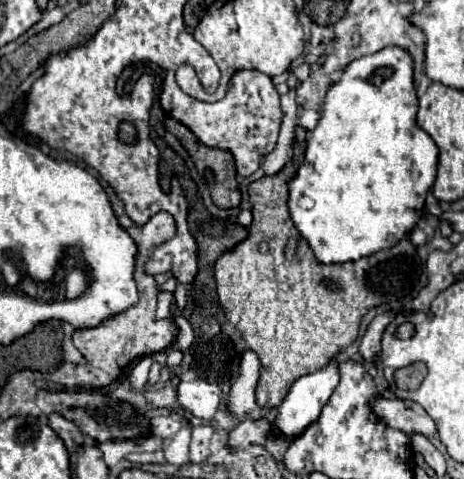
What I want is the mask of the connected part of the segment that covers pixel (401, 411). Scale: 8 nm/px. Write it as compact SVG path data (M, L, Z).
M376 398L370 404L372 414L378 422L384 422L390 428L402 430L406 434L420 432L424 436L436 436L436 426L426 410L410 400L390 400L390 398Z

